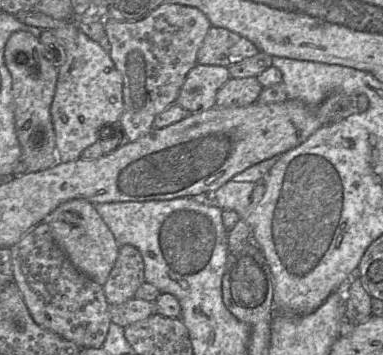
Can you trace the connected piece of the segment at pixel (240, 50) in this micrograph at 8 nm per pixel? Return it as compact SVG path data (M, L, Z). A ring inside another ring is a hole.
M211 27L198 52L197 63L228 67L259 53L248 39L225 28Z

